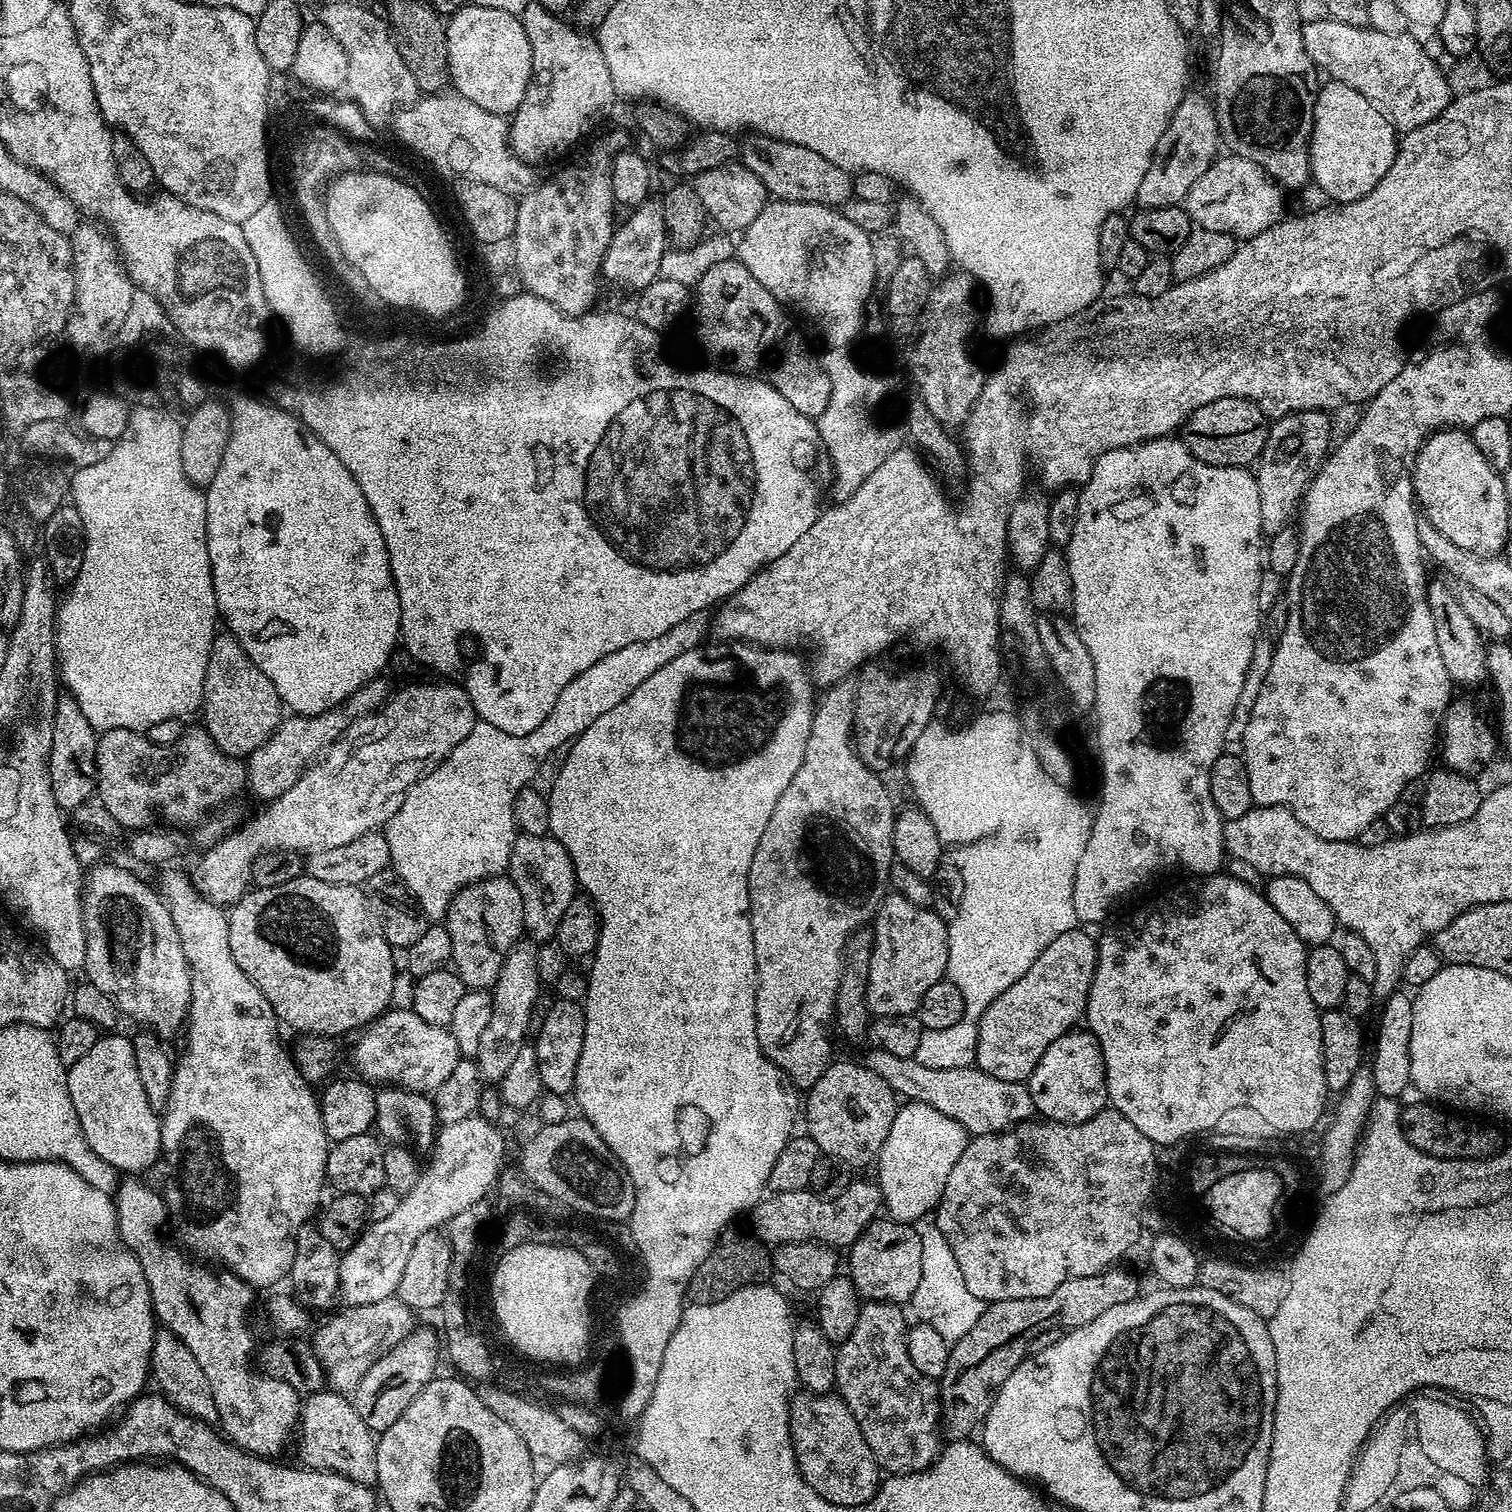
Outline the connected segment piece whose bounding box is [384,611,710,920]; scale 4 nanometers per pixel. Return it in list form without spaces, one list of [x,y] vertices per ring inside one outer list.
[[[707,611],[695,612],[666,630],[666,634],[658,634],[658,638],[630,642],[630,646],[616,648],[614,654],[598,658],[590,670],[582,670],[558,694],[558,702],[546,714],[546,722],[530,734],[506,734],[498,726],[477,722],[438,767],[407,789],[384,833],[390,846],[391,869],[415,897],[425,916],[432,920],[445,917],[453,898],[465,885],[507,873],[510,850],[518,835],[513,804],[520,792],[533,783],[532,772],[539,770],[540,763],[551,752],[571,745],[590,722],[630,698],[666,662],[674,662],[678,654],[701,647],[700,639],[710,632],[708,615]]]

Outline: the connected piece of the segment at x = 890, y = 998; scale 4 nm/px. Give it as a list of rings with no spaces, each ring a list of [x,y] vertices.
[[[888,894],[876,911],[872,937],[874,946],[868,983],[869,1013],[873,1017],[919,1013],[926,990],[946,976],[948,924],[932,908],[914,906],[914,902],[906,898]]]

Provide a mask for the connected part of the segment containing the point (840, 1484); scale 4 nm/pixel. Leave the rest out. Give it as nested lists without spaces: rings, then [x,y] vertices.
[[[797,1391],[788,1405],[788,1421],[800,1477],[819,1496],[838,1506],[862,1506],[874,1498],[882,1483],[882,1469],[840,1395]]]

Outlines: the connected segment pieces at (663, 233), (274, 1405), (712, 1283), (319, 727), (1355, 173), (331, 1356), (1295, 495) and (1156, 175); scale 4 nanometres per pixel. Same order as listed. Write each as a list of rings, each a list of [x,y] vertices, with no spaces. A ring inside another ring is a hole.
[[[649,198],[627,213],[628,221],[612,233],[612,241],[604,255],[602,276],[605,281],[624,288],[643,290],[659,277],[659,266],[664,252],[669,250],[668,227],[664,221],[664,205],[659,199]]]
[[[121,1183],[114,1193],[114,1203],[120,1222],[120,1237],[123,1238],[124,1245],[140,1260],[152,1295],[152,1311],[155,1319],[184,1343],[186,1350],[194,1354],[198,1366],[202,1366],[206,1378],[210,1378],[214,1390],[214,1406],[218,1406],[220,1415],[218,1424],[222,1432],[224,1427],[223,1435],[236,1447],[252,1453],[253,1456],[279,1457],[279,1452],[291,1440],[293,1443],[294,1433],[300,1423],[302,1396],[293,1386],[273,1377],[264,1376],[254,1367],[254,1353],[257,1351],[258,1343],[256,1344],[255,1338],[252,1337],[252,1328],[248,1325],[248,1311],[252,1308],[252,1295],[254,1295],[252,1285],[238,1279],[232,1272],[205,1266],[181,1251],[175,1243],[172,1245],[164,1237],[163,1232],[164,1223],[167,1220],[169,1223],[170,1220],[168,1205],[165,1197],[160,1197],[150,1185]]]
[[[728,1230],[712,1247],[712,1253],[694,1270],[692,1280],[686,1285],[686,1296],[694,1304],[713,1304],[746,1286],[767,1284],[773,1279],[774,1269],[769,1249],[755,1235]]]
[[[295,714],[281,719],[280,725],[276,727],[270,739],[247,757],[247,791],[249,793],[252,791],[258,799],[264,800],[263,802],[277,800],[282,794],[286,794],[286,790],[290,790],[290,786],[294,786],[294,782],[298,782],[298,778],[302,778],[305,770],[315,764],[332,747],[328,736],[334,737],[336,730],[330,730],[334,726],[328,726],[330,724],[328,720],[330,718]]]
[[[1329,79],[1328,84],[1321,83],[1316,94],[1314,106],[1314,122],[1312,123],[1312,137],[1308,143],[1311,179],[1329,196],[1329,201],[1338,204],[1349,204],[1362,199],[1390,170],[1396,160],[1398,151],[1398,133],[1391,122],[1379,111],[1375,104],[1354,90],[1353,87]]]
[[[387,1296],[382,1298],[382,1302],[354,1304],[341,1307],[341,1309],[341,1312],[329,1324],[322,1325],[313,1336],[310,1336],[310,1341],[318,1362],[324,1367],[327,1387],[339,1394],[352,1394],[362,1382],[366,1370],[370,1370],[370,1366],[374,1366],[374,1362],[378,1358],[382,1358],[390,1350],[394,1350],[394,1346],[398,1346],[398,1342],[402,1342],[402,1338],[406,1338],[412,1333],[413,1328],[417,1327],[418,1316],[412,1309],[407,1308],[397,1296]]]
[[[1316,409],[1314,411],[1292,412],[1290,415],[1279,417],[1271,423],[1265,446],[1256,464],[1255,473],[1258,482],[1259,517],[1262,520],[1260,529],[1265,535],[1271,536],[1281,532],[1291,523],[1290,518],[1292,516],[1293,519],[1297,513],[1309,482],[1328,455],[1332,446],[1332,441],[1330,442],[1332,426],[1327,416],[1329,415],[1325,411]]]
[[[1185,91],[1182,102],[1175,108],[1170,124],[1155,147],[1149,170],[1136,185],[1135,203],[1139,209],[1158,209],[1181,205],[1190,187],[1202,178],[1220,152],[1220,128],[1217,126],[1213,101],[1200,92]]]

